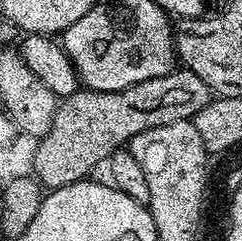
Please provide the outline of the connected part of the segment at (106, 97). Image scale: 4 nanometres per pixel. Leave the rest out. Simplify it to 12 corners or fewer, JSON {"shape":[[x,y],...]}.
{"shape":[[183,66],[122,90],[78,90],[35,145],[51,190],[111,152],[191,121],[209,99]]}

